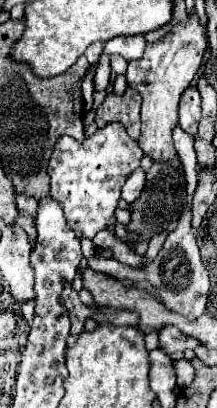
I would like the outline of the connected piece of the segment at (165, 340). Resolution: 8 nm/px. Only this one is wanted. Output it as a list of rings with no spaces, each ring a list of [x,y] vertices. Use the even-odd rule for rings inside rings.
[[[166,326],[160,330],[160,350],[164,350],[166,354],[172,354],[172,352],[184,352],[184,350],[194,350],[198,346],[198,340],[190,338],[190,336],[184,336],[178,328],[172,328],[172,326]]]

